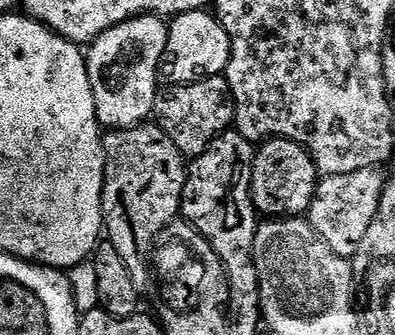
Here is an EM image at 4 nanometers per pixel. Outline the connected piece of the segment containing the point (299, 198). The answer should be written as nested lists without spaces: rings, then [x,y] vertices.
[[[272,138],[258,145],[251,161],[251,197],[256,213],[263,218],[299,218],[311,208],[321,173],[302,144]]]

